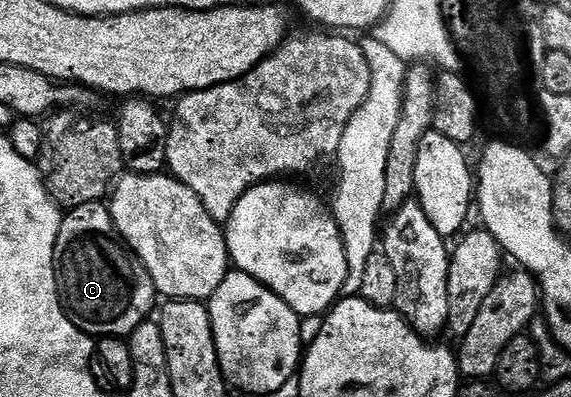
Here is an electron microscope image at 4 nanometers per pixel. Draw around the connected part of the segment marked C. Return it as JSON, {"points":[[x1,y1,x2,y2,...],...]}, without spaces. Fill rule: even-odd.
{"points":[[103,201,77,205,64,214,55,246,55,280,63,312,67,314,69,321,73,321,73,325,77,325,77,329,92,337,130,337,137,325,148,322,156,310,157,292,153,285,153,277,149,277,143,262,123,242,111,216,111,208]]}

